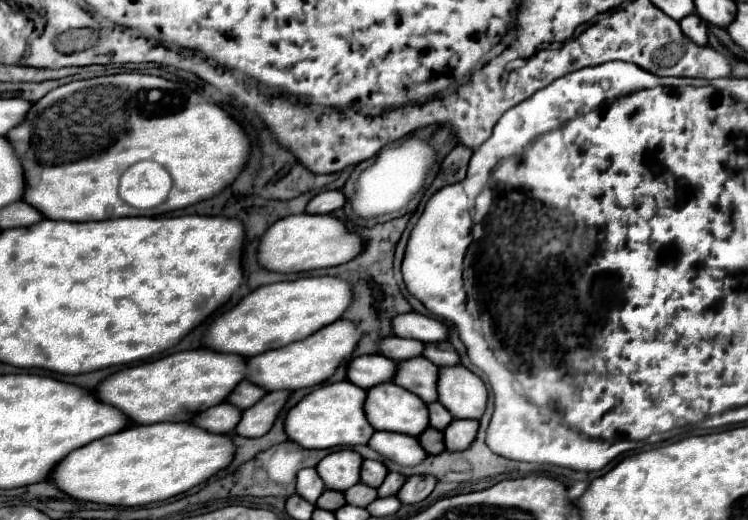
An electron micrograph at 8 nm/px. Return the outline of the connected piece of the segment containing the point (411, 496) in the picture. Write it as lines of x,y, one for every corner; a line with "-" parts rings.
413,475
399,489
397,497
401,503
419,503
435,489
435,483
437,479
431,475

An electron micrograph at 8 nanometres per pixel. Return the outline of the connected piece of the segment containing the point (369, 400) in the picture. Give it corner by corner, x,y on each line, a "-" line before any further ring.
391,381
367,389
363,409
367,421
377,431
395,431
419,437
429,425
427,405
411,391

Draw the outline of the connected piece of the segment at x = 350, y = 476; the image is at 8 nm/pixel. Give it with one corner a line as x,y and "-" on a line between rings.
341,449
323,457
317,465
317,471
327,489
345,491
351,485
359,483
361,463
363,463
363,457
357,451

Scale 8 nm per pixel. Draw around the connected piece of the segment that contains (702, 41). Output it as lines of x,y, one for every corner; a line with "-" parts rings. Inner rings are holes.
697,13
683,17
683,21
679,21
679,23
681,23
683,33
691,41
695,41
697,45
707,45
707,23
701,17
697,17

